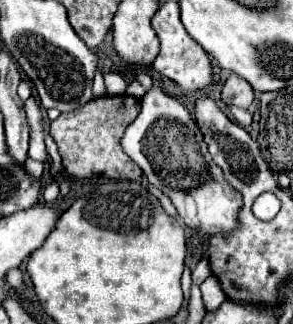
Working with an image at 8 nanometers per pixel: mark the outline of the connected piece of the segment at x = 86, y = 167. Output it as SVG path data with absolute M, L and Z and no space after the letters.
M105 95L91 99L75 111L61 113L55 121L51 121L49 133L59 147L65 173L71 179L91 179L93 175L103 175L109 179L139 179L143 175L141 167L137 167L119 145L125 127L139 115L139 111L141 103L135 97Z

